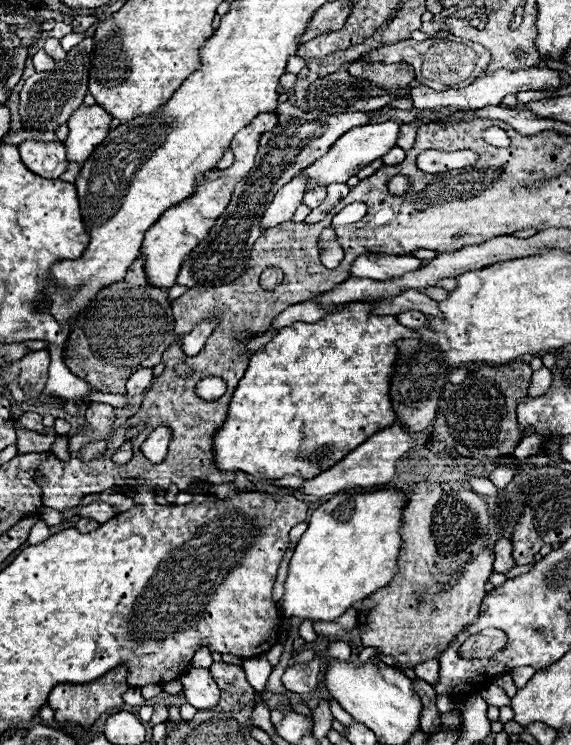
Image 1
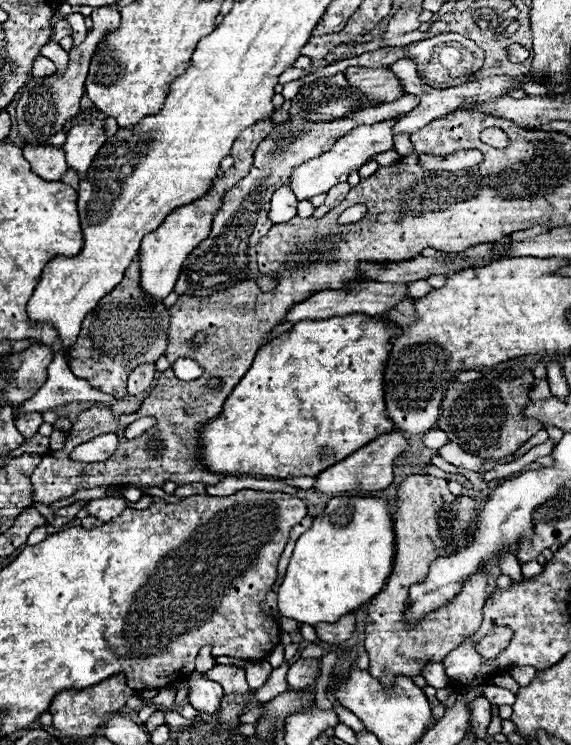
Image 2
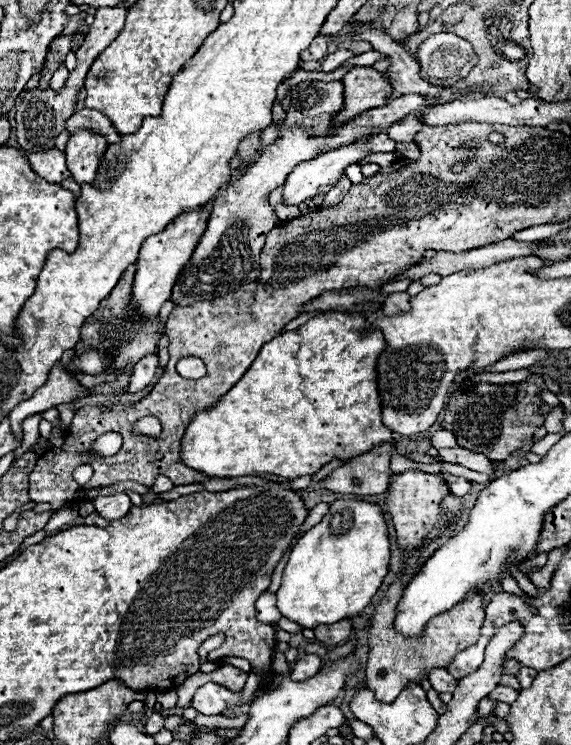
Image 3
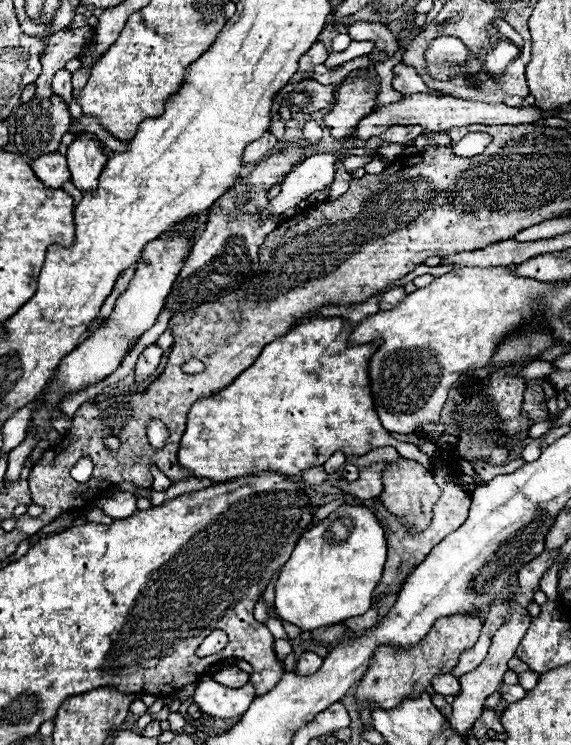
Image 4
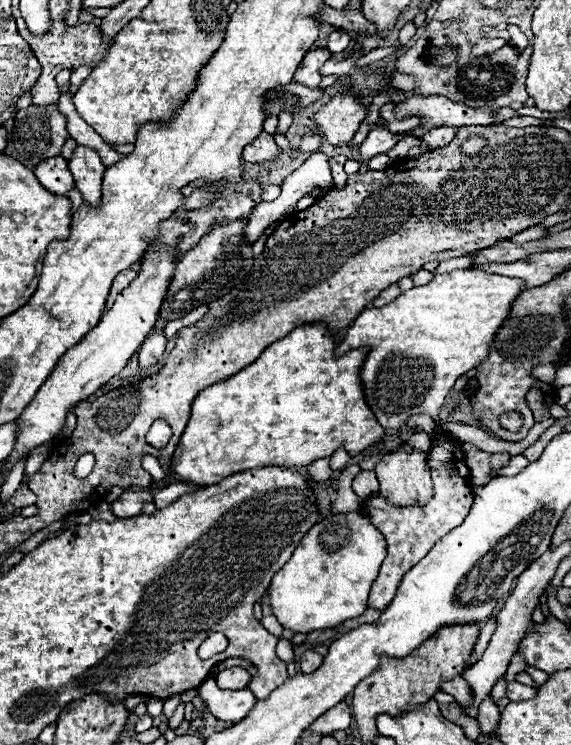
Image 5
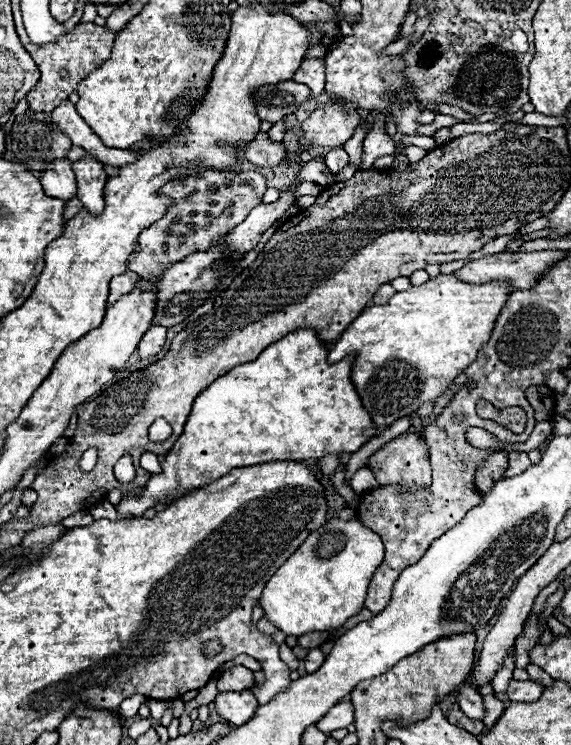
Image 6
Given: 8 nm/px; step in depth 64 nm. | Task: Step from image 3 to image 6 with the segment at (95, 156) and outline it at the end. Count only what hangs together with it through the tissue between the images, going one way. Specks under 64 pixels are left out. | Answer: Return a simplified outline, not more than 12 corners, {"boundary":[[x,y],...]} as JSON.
{"boundary":[[86,152],[72,162],[78,198],[92,214],[104,208],[104,164]]}

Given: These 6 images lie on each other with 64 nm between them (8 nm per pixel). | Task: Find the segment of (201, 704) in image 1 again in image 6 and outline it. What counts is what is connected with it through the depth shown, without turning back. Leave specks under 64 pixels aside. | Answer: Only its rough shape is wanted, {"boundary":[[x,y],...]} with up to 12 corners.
{"boundary":[[250,690],[218,692],[220,718],[240,726],[252,718],[258,702]]}

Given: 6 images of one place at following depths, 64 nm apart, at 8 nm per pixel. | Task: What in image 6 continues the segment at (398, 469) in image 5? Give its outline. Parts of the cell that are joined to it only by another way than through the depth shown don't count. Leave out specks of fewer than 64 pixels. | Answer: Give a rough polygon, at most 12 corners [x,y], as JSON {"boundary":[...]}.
{"boundary":[[398,436],[370,456],[380,486],[432,484],[428,446]]}

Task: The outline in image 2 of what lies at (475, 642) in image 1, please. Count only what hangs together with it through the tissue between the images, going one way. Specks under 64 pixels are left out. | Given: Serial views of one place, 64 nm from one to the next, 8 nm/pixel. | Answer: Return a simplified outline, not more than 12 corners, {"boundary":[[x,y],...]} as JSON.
{"boundary":[[498,626],[476,644],[492,660],[510,644],[512,632]]}

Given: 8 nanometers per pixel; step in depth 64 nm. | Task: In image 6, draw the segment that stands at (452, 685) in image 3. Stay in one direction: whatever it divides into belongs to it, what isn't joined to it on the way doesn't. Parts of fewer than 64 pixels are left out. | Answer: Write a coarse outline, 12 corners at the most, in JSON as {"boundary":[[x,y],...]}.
{"boundary":[[468,682],[454,688],[460,710],[472,720],[484,716],[482,696]]}

